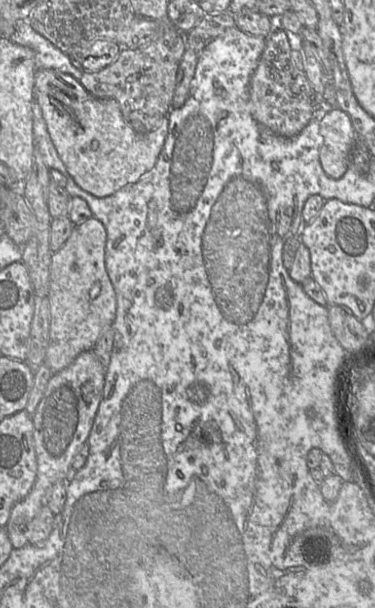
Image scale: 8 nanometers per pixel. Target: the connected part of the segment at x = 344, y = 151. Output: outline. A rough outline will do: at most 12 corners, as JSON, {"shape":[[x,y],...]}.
{"shape":[[330,109],[319,122],[324,172],[341,178],[357,139],[350,117]]}

